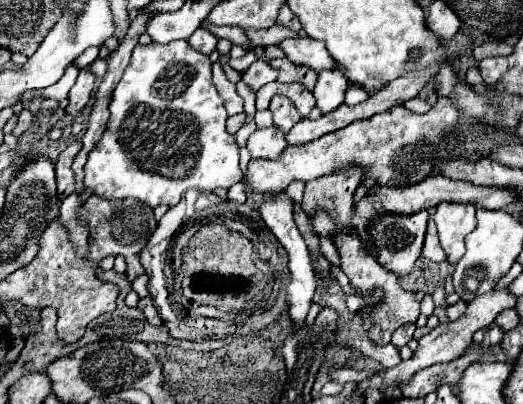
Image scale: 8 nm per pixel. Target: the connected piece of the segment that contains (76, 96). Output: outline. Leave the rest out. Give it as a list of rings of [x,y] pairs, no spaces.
[[[82,68],[76,84],[72,86],[72,90],[68,94],[68,106],[66,106],[68,116],[76,118],[76,114],[80,114],[80,110],[86,106],[86,102],[90,98],[92,88],[94,88],[94,74],[88,72],[88,68]]]

